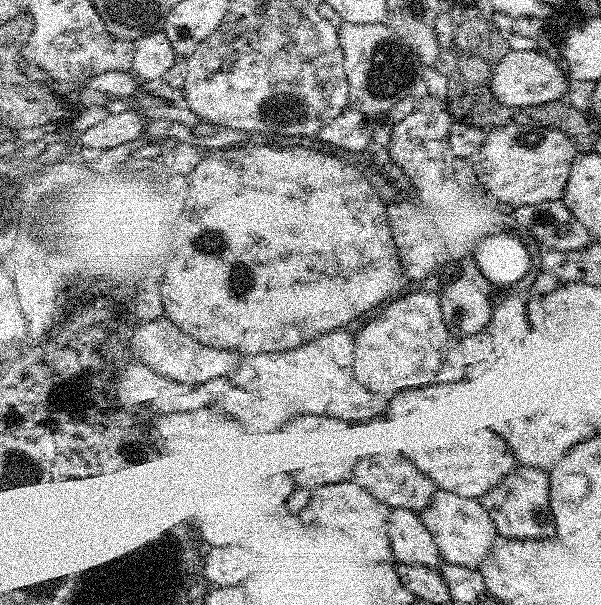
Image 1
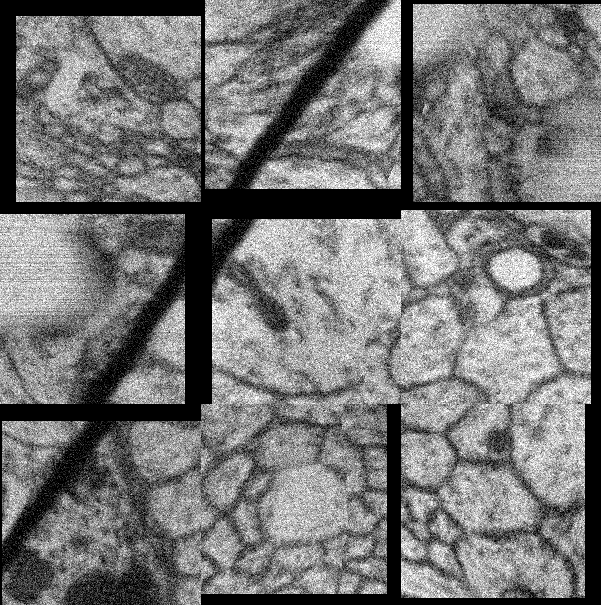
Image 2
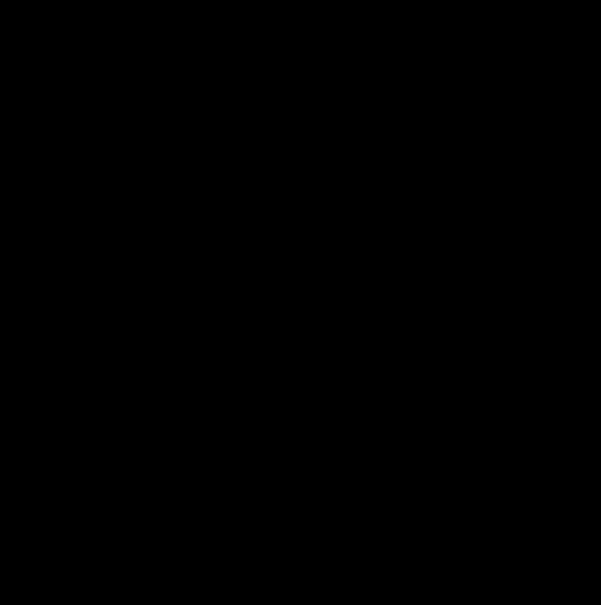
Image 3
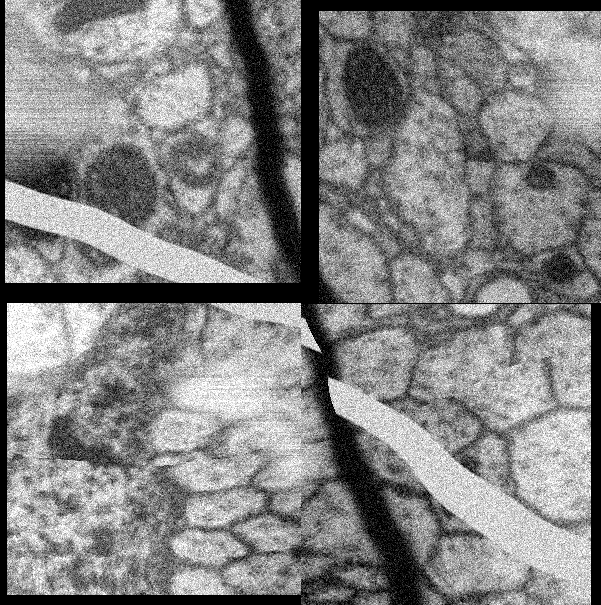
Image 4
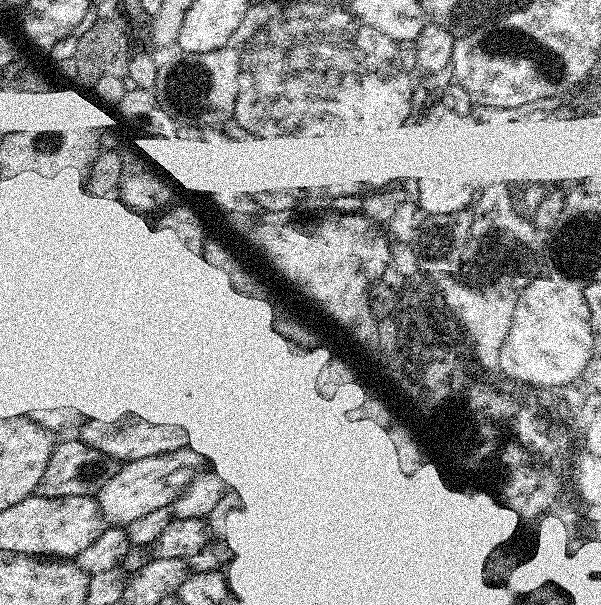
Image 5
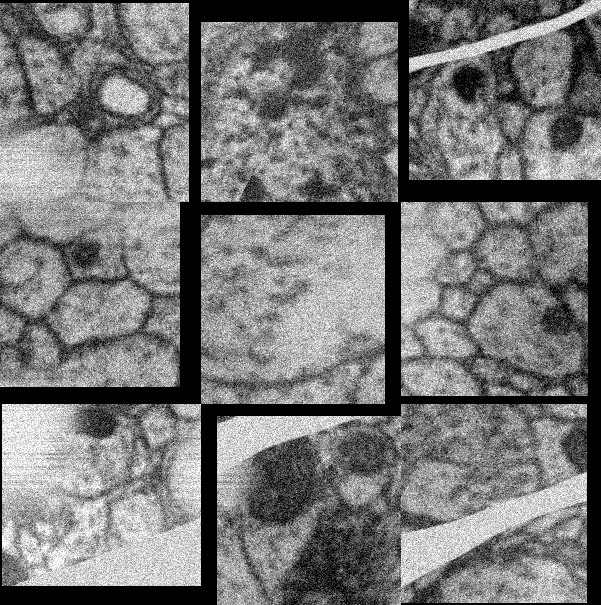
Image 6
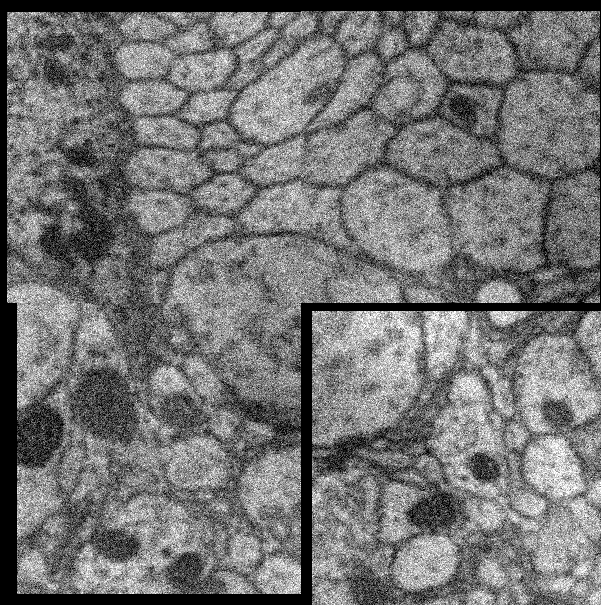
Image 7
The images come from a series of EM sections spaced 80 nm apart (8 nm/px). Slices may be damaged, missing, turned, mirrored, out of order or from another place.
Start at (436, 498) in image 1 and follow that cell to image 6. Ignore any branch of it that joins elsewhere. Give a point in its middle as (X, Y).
(34, 299)

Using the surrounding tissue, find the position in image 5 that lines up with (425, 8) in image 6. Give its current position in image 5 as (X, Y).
(173, 53)

